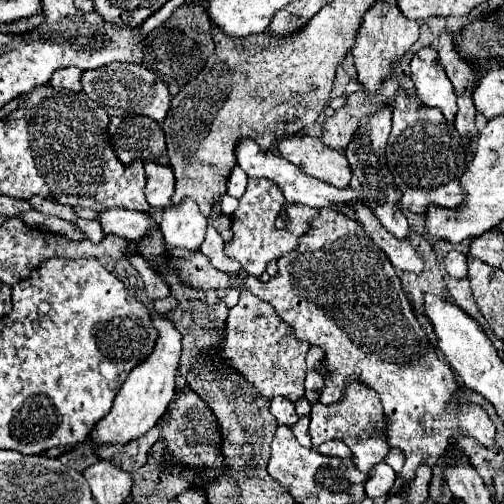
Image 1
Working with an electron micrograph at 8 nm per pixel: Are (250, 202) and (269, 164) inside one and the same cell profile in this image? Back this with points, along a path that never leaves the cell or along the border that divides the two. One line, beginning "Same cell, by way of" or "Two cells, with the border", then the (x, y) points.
Two cells, with the border (249, 177), (267, 178), (274, 181), (275, 185), (278, 185), (279, 189), (283, 192), (285, 208), (299, 204), (318, 209)

